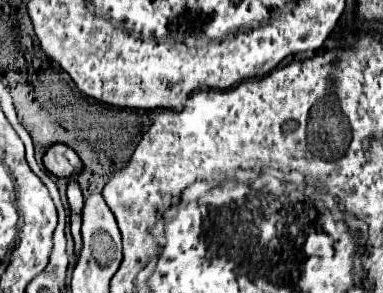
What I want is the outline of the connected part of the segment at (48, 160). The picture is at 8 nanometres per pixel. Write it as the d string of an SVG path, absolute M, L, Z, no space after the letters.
M55 143L45 151L43 165L55 177L71 177L81 171L81 159L77 157L77 153L71 147L67 147L63 143Z

